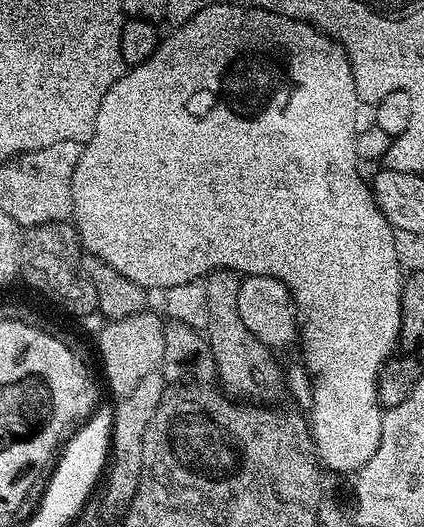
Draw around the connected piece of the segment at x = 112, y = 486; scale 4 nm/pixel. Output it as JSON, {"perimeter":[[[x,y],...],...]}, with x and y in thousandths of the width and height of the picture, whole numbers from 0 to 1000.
{"perimeter":[[[361,708],[347,712],[314,738],[311,750],[276,755],[262,795],[255,888],[245,898],[255,956],[297,962],[304,960],[307,949],[321,939],[325,918],[335,907],[335,880],[340,879],[340,818],[349,818],[349,803],[358,803],[358,787],[368,787],[382,757],[394,751],[394,746],[394,723],[377,719],[373,710]]]}

